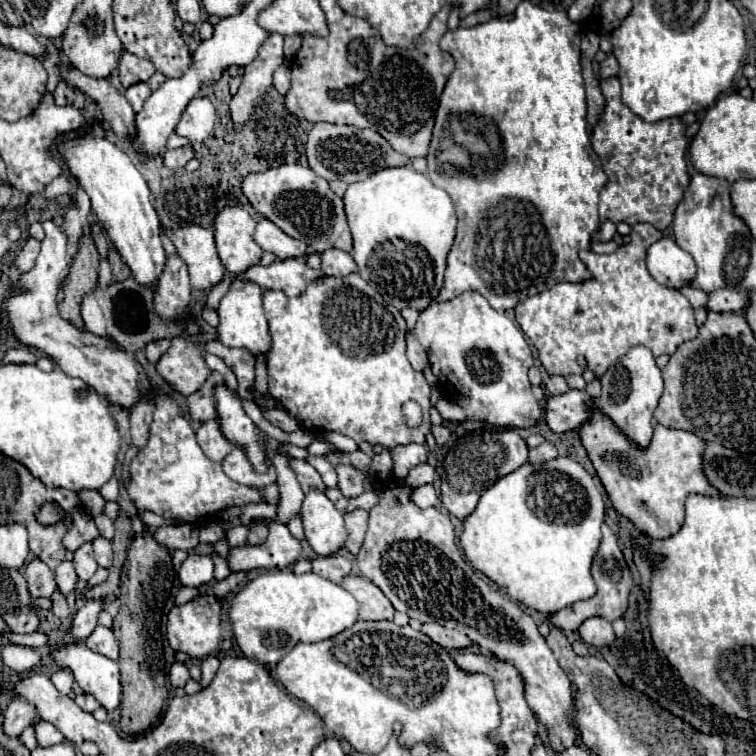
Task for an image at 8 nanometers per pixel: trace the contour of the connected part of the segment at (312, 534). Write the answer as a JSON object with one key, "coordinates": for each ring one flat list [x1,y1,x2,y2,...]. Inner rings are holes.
{"coordinates":[[311,489,305,495,301,507,301,519,305,527,305,537,317,555,331,555,345,543,343,513,327,499,319,489]]}

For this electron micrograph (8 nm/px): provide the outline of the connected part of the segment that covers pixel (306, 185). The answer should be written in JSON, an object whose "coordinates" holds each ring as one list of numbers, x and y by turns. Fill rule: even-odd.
{"coordinates":[[283,163,263,173,245,175,241,189,261,217,273,221,285,235,305,241,313,251,323,253,331,247,343,251,353,249,353,239,345,221,341,197,337,197,329,189,329,183,323,177,315,175,313,169,299,163]]}

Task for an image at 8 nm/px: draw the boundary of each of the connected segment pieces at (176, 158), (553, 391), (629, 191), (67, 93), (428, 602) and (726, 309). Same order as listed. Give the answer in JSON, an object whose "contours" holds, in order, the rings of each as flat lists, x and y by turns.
{"contours":[[[183,147,183,149,173,149,173,151,165,151,163,153,163,163,167,169,181,169,185,167,189,161,193,159,193,149]],[[549,375,545,381,543,381,543,389,547,395,561,395,565,393,569,387,567,387,567,381,563,375]],[[617,77,603,79,601,91,605,95,605,109,591,133,593,151,609,175,601,191,601,223,607,219,615,225,635,225,639,221,647,221,663,231,671,225,675,205,683,199,685,187,689,185,685,161,685,151,689,147,689,137,685,135,687,127,681,117,671,117,657,123,645,123,639,119,621,101,621,85]],[[59,81,59,83,57,83,57,89,53,91,53,97,55,97,55,103,57,103,57,105,69,105,69,103,75,101,77,93,75,93,75,89,71,89,65,81]],[[411,443,391,449,391,455,393,455,391,483,383,483,377,491,379,501,369,511,369,529,365,535,365,543,357,555,357,565,361,575,371,579,385,593,385,597,393,603,397,611,407,613,411,619,417,619,421,623,439,623,447,629,463,631,481,649,493,653,497,659,507,659,513,667,517,667,519,675,523,675,523,683,525,683,523,693,527,705,539,717,539,721,549,729,551,747,555,751,561,751,575,745,575,729,569,725,567,719,567,713,573,707,571,683,565,671,559,667,557,659,553,657,551,649,547,647,545,639,535,629,535,621,527,613,523,613,523,609,515,601,511,601,507,595,501,595,501,591,493,591,491,587,487,587,483,579,477,577,473,567,465,561,463,553,459,553,459,547,455,543,455,527,449,515,441,515,441,511,437,509,421,509,411,501,413,489,405,483,405,477,413,467,427,461,427,449,423,445]],[[717,289,709,293,709,311,715,313,735,313,741,311,749,303,747,293,737,293,729,289]]]}

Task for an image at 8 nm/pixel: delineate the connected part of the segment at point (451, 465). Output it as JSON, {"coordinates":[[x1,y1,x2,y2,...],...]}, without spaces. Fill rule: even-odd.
{"coordinates":[[489,429,465,433,445,455,445,479,441,483,445,509,459,521,465,521,475,511,481,493,523,463,527,463,527,443,517,429,495,429,495,435]]}

